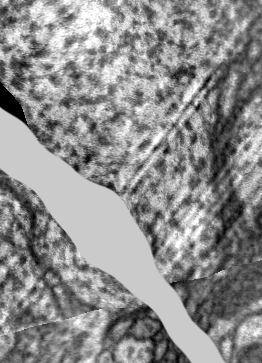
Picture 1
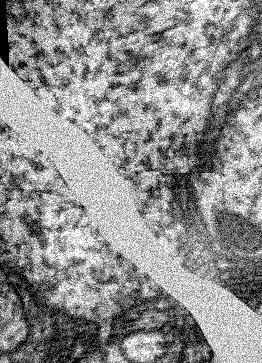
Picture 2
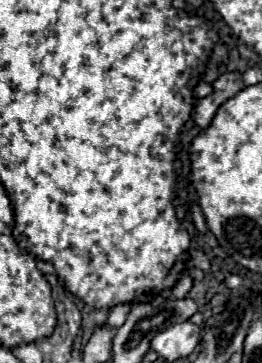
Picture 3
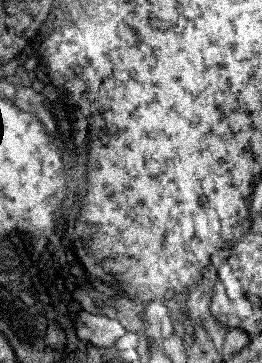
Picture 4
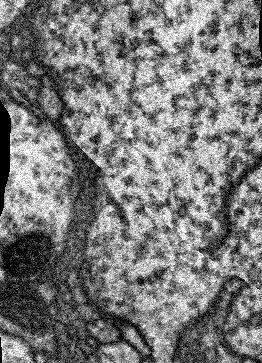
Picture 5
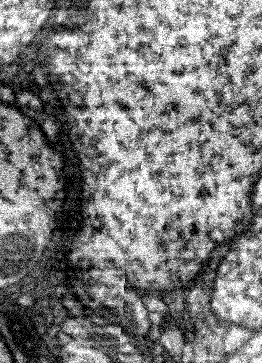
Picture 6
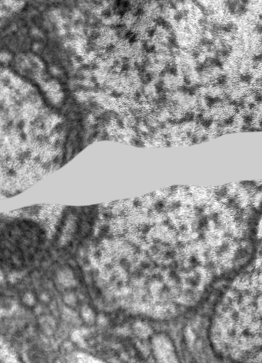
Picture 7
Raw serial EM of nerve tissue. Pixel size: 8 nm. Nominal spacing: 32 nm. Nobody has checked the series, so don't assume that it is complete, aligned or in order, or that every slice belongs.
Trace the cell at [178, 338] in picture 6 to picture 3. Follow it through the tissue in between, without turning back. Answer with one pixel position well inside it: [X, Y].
[96, 353]

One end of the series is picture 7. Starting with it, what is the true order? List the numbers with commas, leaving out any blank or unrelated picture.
7, 3, 6, 4, 2, 1, 5

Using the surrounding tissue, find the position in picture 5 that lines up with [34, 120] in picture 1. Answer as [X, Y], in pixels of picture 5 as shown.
[250, 127]

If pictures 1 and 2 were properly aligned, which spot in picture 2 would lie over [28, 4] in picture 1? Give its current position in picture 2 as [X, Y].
[31, 1]

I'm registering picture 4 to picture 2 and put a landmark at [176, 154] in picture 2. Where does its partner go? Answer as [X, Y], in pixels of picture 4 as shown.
[112, 147]

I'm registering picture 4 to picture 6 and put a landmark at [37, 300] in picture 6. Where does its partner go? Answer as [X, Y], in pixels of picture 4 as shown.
[38, 296]

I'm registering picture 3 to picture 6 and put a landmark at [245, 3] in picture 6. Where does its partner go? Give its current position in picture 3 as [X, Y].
[21, 21]

